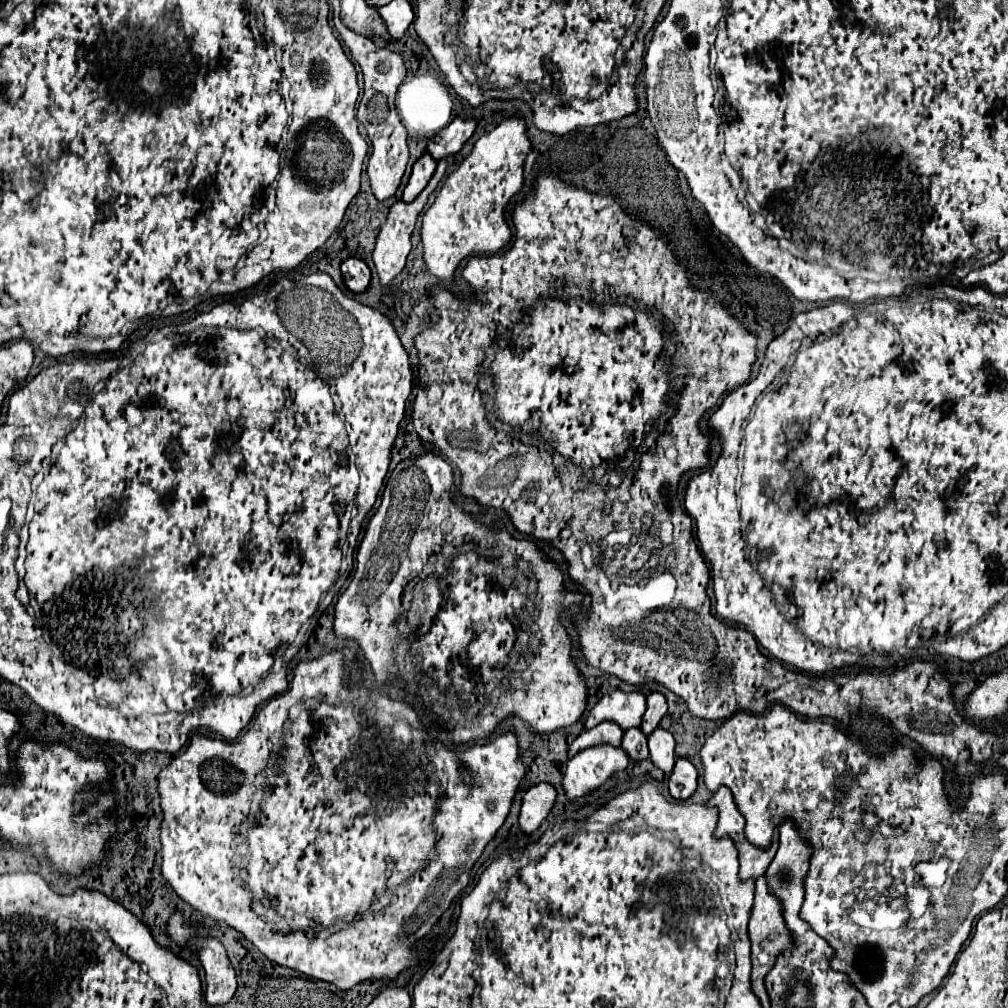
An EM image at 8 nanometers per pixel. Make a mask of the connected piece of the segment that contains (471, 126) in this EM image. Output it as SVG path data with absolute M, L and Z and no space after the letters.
M456 117L448 127L444 127L436 137L434 137L434 143L430 143L426 147L426 151L436 159L444 159L444 157L450 157L450 155L456 155L462 145L472 137L476 129L476 121L474 119L460 119Z

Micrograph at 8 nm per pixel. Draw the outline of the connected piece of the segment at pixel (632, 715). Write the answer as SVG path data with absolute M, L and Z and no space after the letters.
M612 691L604 695L590 711L584 729L592 729L602 721L612 721L620 725L622 731L630 727L640 727L642 715L646 711L646 697L642 691Z

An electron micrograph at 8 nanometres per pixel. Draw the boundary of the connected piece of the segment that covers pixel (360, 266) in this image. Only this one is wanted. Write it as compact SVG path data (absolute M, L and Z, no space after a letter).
M348 257L342 261L342 277L352 293L362 293L370 283L370 269L362 259Z

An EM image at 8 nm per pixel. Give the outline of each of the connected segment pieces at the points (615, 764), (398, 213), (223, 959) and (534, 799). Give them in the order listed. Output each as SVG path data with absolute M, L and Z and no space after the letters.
M590 747L568 761L562 789L568 801L584 797L602 787L614 773L626 769L628 755L614 747Z
M440 161L438 167L436 167L436 173L432 175L430 183L426 185L426 189L424 189L412 203L402 203L402 201L398 201L398 203L394 203L394 205L390 207L388 219L386 219L384 227L380 229L378 239L376 239L376 247L374 247L374 251L372 251L372 261L374 261L374 265L376 265L376 271L378 271L378 277L380 277L380 283L382 283L382 285L388 285L388 283L404 269L406 257L408 257L408 253L410 253L410 249L412 249L410 237L412 237L412 231L414 231L414 227L416 227L416 219L418 219L420 211L424 209L424 205L426 205L430 193L438 187L440 179L444 177L444 171L446 171L446 161Z
M202 937L200 963L206 973L206 1003L212 1007L226 1005L236 991L236 973L230 965L224 945L218 939Z
M540 783L528 789L522 799L522 811L518 819L520 833L524 835L534 833L542 825L542 821L548 817L554 799L556 799L556 791L548 783Z

